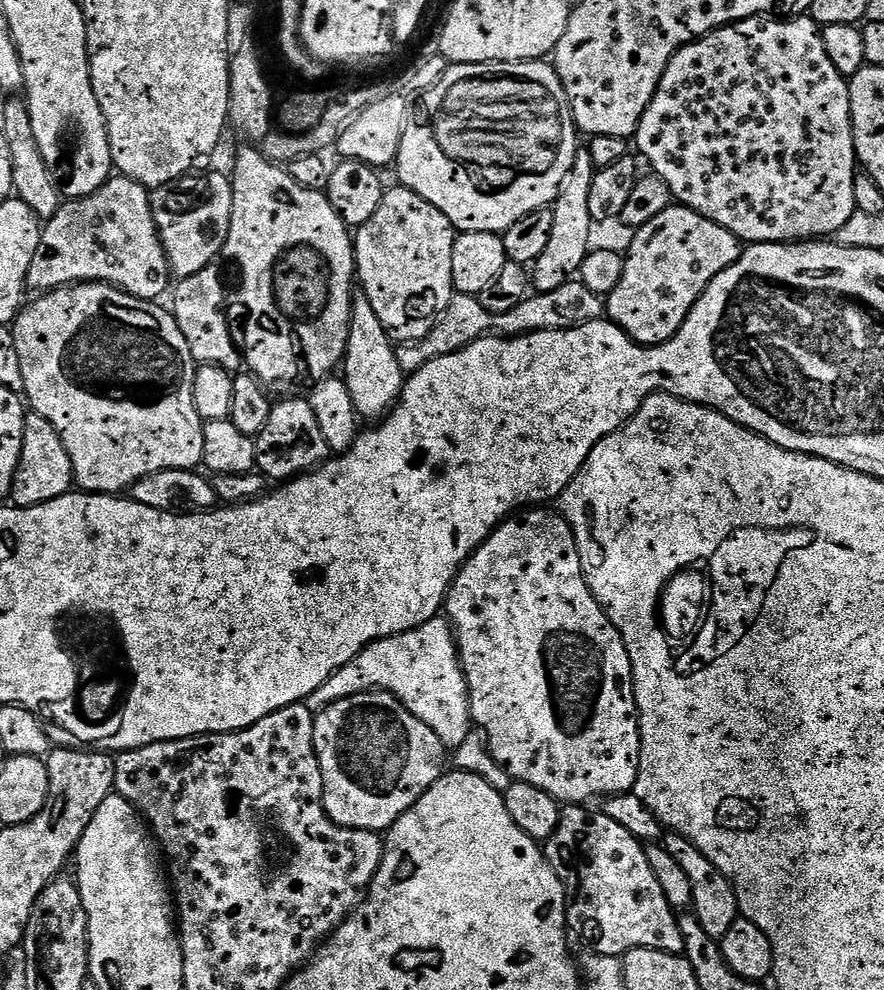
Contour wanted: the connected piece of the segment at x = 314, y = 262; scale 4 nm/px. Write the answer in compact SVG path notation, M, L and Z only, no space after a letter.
M248 147L252 148L244 148L237 154L236 165L233 166L232 172L230 171L232 189L234 190L234 210L230 222L230 234L226 238L222 253L223 259L228 259L240 271L240 296L244 299L245 306L248 307L248 321L244 324L244 344L242 340L242 356L246 364L252 367L249 368L251 375L255 376L265 386L280 383L292 384L295 380L308 379L312 379L312 382L319 382L331 377L341 367L344 351L348 349L352 293L354 291L354 281L358 276L354 236L349 225L345 224L341 216L334 210L334 206L329 202L324 192L315 192L309 188L298 186L298 182L294 182L291 171L285 170L279 163L273 163L265 153L263 156L256 149L259 147Z

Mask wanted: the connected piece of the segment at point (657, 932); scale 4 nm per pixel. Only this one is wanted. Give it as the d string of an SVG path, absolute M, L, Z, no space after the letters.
M584 806L565 807L558 830L543 845L544 857L564 884L571 935L589 944L597 956L623 958L635 948L681 955L684 939L678 916L666 902L650 862L646 862L645 845L603 811L588 810Z

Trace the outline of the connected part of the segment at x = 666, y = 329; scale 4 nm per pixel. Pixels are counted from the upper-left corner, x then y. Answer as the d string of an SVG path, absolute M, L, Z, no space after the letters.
M670 206L662 210L658 218L635 229L631 236L632 245L624 256L622 278L618 286L614 286L612 293L606 297L606 316L637 344L665 344L678 334L690 310L698 302L698 298L702 298L706 286L710 286L710 282L714 282L714 278L718 278L722 270L726 270L735 260L740 259L742 242L730 230L683 206Z

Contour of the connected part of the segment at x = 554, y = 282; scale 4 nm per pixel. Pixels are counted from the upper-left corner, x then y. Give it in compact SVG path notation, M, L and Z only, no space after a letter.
M577 147L572 172L564 181L564 187L560 189L555 204L551 205L554 226L550 230L550 242L546 242L546 250L542 250L542 254L530 268L530 284L533 289L557 288L567 280L573 279L579 273L582 262L593 247L592 231L594 231L594 225L590 218L590 205L588 203L593 171L592 159L587 147Z

